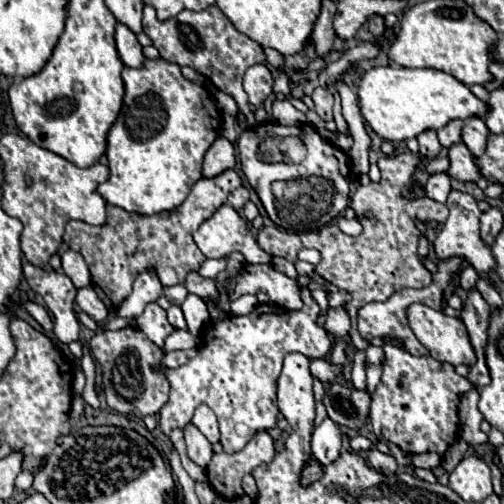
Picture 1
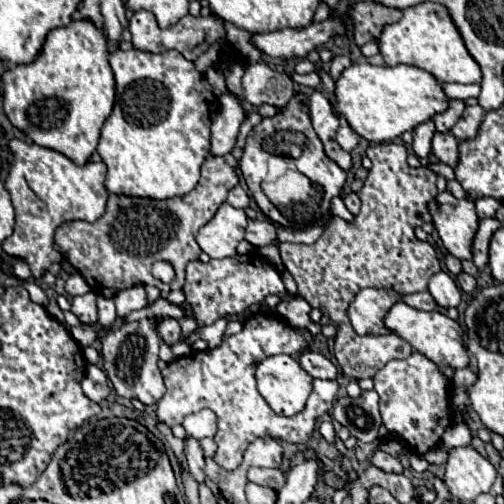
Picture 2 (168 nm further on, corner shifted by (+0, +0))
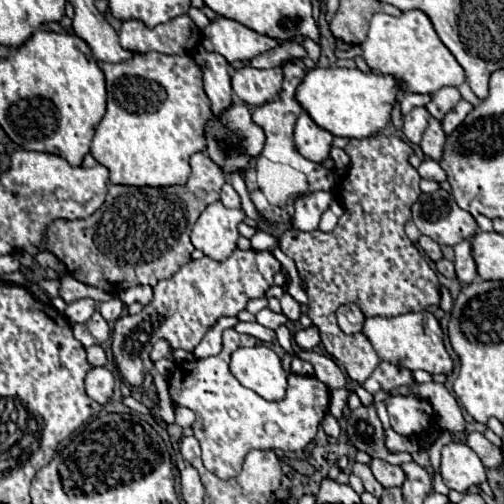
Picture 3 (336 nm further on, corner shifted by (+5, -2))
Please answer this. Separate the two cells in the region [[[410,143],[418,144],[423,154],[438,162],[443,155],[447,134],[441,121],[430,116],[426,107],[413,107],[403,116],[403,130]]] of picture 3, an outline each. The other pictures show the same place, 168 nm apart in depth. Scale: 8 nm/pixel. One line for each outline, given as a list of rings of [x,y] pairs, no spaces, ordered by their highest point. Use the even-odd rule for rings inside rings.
[[[413,107],[403,116],[403,132],[410,143],[419,144],[427,129],[430,113],[426,107]]]
[[[430,116],[427,129],[423,132],[421,142],[418,144],[423,154],[438,162],[443,155],[445,140],[447,140],[447,134],[443,131],[441,121]]]

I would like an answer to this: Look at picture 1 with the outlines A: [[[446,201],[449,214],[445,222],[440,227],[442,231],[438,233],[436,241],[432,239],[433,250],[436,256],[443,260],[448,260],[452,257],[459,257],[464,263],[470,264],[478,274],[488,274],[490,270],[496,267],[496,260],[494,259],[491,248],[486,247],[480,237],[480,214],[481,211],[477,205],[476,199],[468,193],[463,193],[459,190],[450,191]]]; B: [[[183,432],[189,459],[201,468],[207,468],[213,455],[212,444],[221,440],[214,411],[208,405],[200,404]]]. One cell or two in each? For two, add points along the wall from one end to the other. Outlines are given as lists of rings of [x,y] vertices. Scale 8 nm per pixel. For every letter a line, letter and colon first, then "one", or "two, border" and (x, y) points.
A: one
B: two, border (189, 424), (193, 424), (211, 444)

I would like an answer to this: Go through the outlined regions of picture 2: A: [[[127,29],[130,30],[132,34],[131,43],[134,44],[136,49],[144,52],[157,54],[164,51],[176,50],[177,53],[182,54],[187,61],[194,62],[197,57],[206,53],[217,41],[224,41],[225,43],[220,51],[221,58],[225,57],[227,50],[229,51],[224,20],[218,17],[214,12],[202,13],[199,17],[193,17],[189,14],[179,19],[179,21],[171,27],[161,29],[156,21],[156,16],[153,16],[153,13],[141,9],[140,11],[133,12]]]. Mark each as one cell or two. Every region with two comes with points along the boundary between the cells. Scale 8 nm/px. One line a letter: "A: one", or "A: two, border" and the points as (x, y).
A: one

